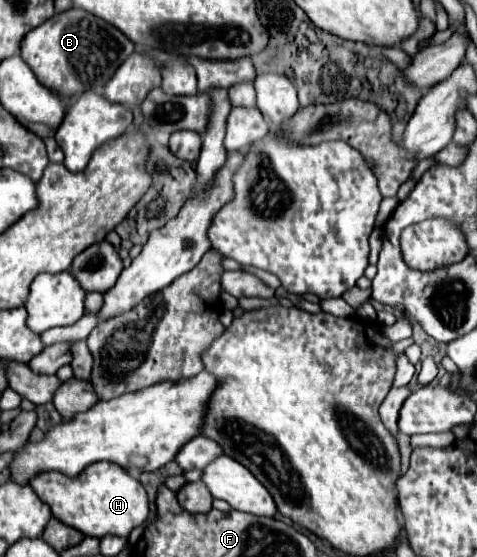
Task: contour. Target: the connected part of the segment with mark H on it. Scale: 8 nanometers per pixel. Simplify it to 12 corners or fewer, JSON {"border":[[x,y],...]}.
{"border":[[115,463],[29,485],[87,537],[129,537],[149,517],[143,485]]}

